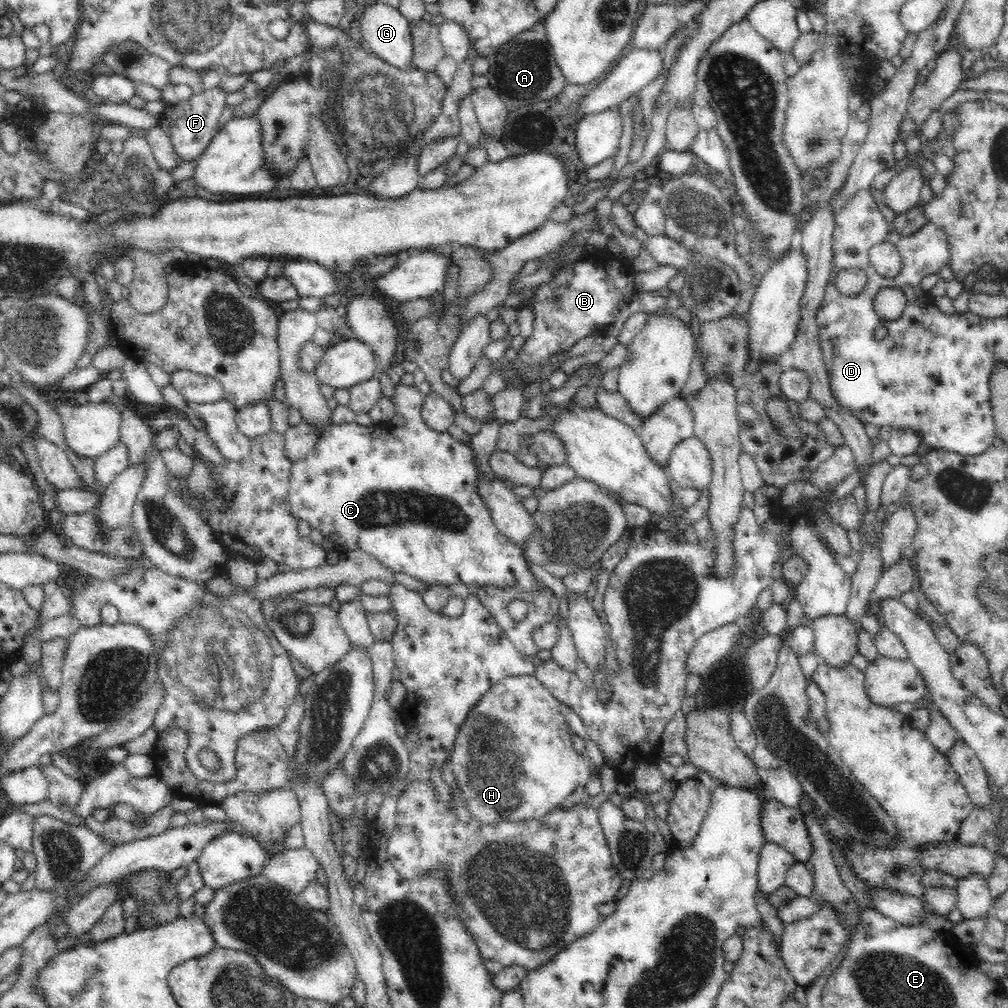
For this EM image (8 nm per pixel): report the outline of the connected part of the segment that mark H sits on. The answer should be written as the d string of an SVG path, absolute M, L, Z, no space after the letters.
M524 674L522 676L505 676L503 680L500 680L497 684L494 684L488 692L484 693L480 700L468 711L464 724L461 724L460 730L456 733L456 738L452 747L449 760L452 764L453 774L457 780L457 784L462 789L464 795L464 801L466 801L466 807L472 816L479 820L482 824L495 825L503 820L510 820L512 822L518 822L528 819L540 818L543 814L550 812L552 809L557 809L562 806L564 799L573 792L577 786L583 786L588 782L588 779L592 775L597 775L597 770L593 762L589 760L589 755L580 755L572 745L570 739L570 730L568 730L567 723L560 713L560 702L558 702L550 691L548 691L540 681L536 679L534 674Z

